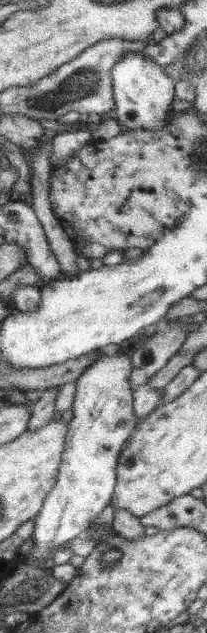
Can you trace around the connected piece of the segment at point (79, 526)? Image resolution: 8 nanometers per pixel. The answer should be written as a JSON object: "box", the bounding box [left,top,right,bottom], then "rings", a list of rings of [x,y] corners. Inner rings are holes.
{"box":[29,343,140,559],"rings":[[[132,343],[107,350],[76,383],[74,419],[63,455],[62,474],[36,518],[38,527],[33,538],[36,549],[29,559],[45,558],[59,546],[75,538],[89,536],[90,527],[113,504],[118,491],[118,466],[122,452],[140,424],[135,412],[135,388],[132,384],[135,372],[133,350]]]}

